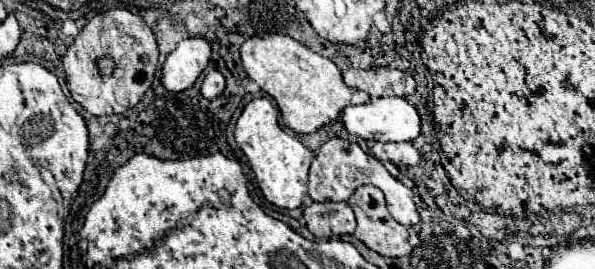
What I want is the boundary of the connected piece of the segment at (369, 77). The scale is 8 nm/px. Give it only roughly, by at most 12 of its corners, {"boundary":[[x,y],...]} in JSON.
{"boundary":[[342,68],[350,88],[408,98],[416,82],[392,68]]}

